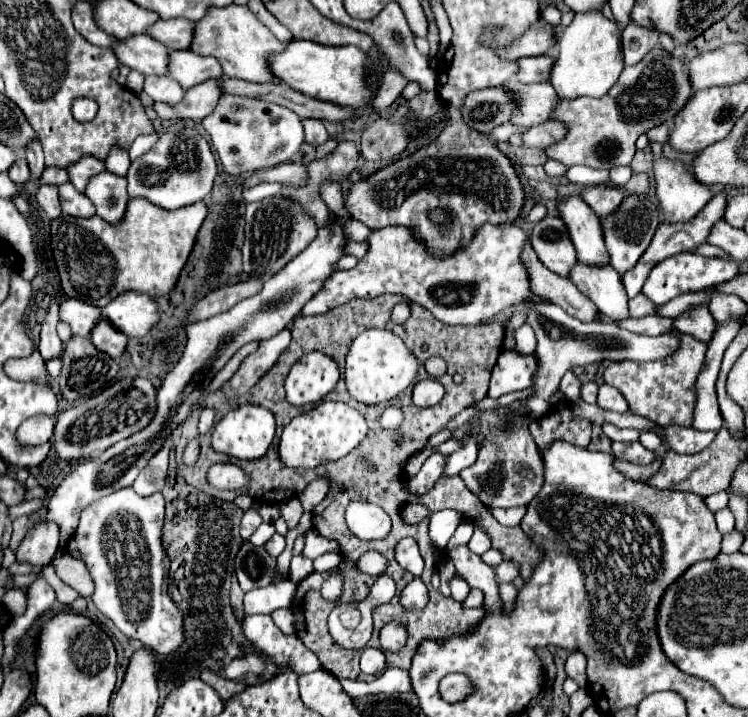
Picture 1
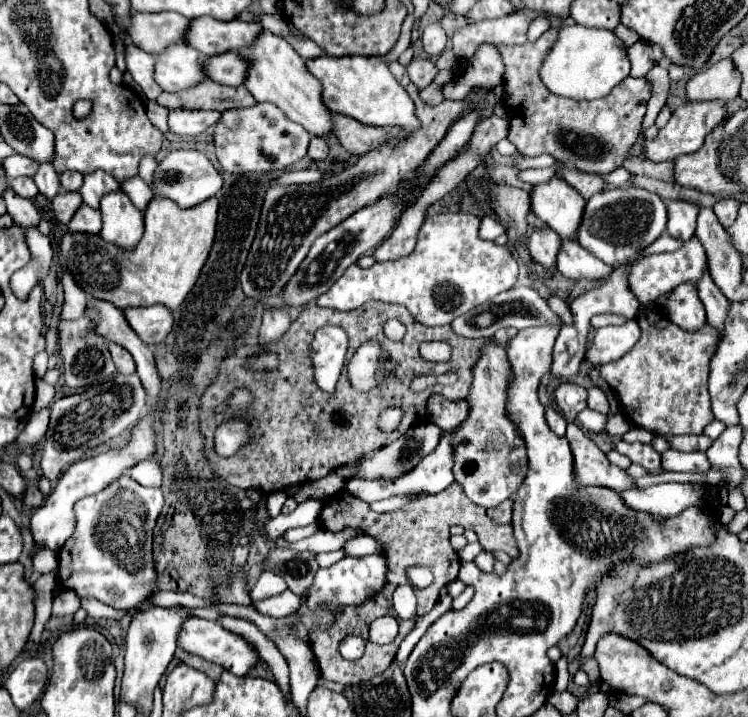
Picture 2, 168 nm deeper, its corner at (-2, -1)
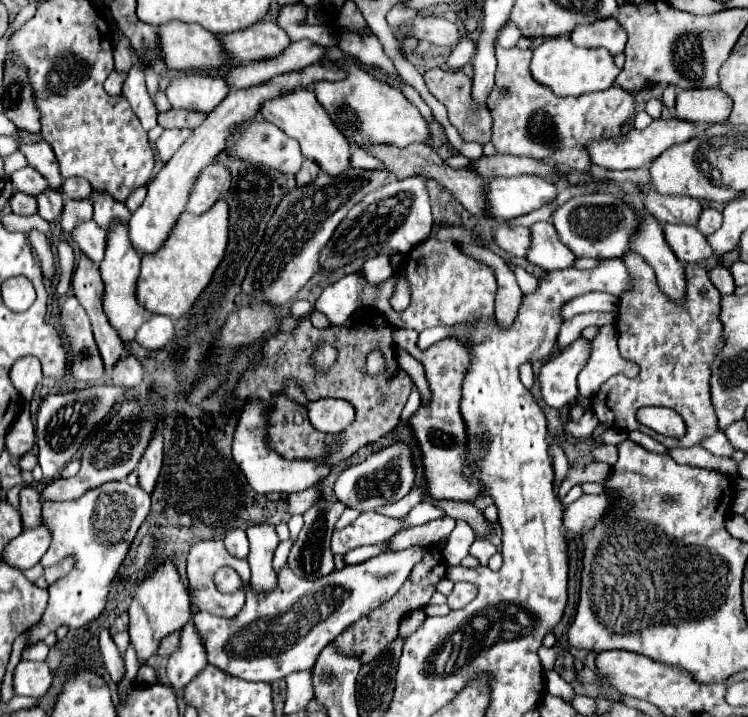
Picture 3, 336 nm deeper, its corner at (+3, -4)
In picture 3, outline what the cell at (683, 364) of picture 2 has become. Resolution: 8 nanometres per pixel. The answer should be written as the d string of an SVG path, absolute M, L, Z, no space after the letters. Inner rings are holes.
M624 254L622 262L628 268L628 274L632 276L632 284L628 292L622 292L618 298L618 320L616 320L616 330L618 330L618 348L622 358L634 362L640 366L640 372L636 378L628 378L624 374L616 374L610 380L606 380L596 396L590 402L592 412L596 414L598 422L606 428L622 428L622 430L640 430L648 436L654 434L658 442L662 442L666 448L690 448L718 432L718 418L712 406L710 398L710 362L714 360L716 352L724 344L724 332L722 332L722 322L720 322L720 294L716 292L714 284L710 282L708 270L698 266L698 264L684 264L684 274L686 274L686 296L682 304L672 302L664 292L660 292L658 280L654 270L642 260L642 256L636 254ZM642 406L664 406L676 410L684 422L686 422L686 436L676 440L676 438L666 438L662 434L652 432L648 426L640 424L636 420L636 410Z

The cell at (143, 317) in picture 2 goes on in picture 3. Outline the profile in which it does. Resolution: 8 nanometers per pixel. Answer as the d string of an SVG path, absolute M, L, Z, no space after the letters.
M152 316L150 322L142 324L136 342L146 350L160 350L170 344L176 336L174 320L170 316Z

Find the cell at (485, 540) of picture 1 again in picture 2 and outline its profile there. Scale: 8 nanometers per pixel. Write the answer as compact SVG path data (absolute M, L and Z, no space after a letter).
M479 542L468 543L458 552L458 556L461 561L473 561L481 551L482 547Z

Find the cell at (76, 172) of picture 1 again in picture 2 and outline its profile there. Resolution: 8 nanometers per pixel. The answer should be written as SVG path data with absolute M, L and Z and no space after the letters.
M93 171L83 177L83 185L81 185L79 193L89 207L99 209L99 197L103 197L103 193L115 191L115 189L119 189L119 183L115 177L103 173L103 171Z

